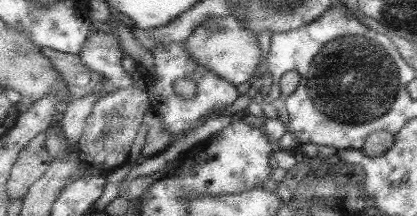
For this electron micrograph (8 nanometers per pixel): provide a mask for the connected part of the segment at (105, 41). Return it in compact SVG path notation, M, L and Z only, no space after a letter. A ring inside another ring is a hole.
M97 31L81 50L80 59L89 70L103 75L114 89L125 90L135 86L136 80L124 69L125 53L115 34Z

